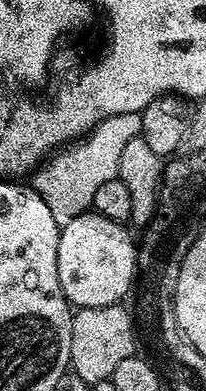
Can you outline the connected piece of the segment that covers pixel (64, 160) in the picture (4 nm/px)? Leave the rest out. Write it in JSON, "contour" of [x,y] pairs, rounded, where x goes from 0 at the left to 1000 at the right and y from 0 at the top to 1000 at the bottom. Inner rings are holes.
{"contour":[[[684,292],[524,297],[495,312],[471,312],[432,343],[248,391],[243,402],[160,437],[160,481],[194,491],[262,560],[311,573],[330,563],[369,563],[369,552],[422,545],[456,524],[481,481],[524,460],[573,453],[583,399],[602,391],[621,358],[675,350],[684,338]]]}

